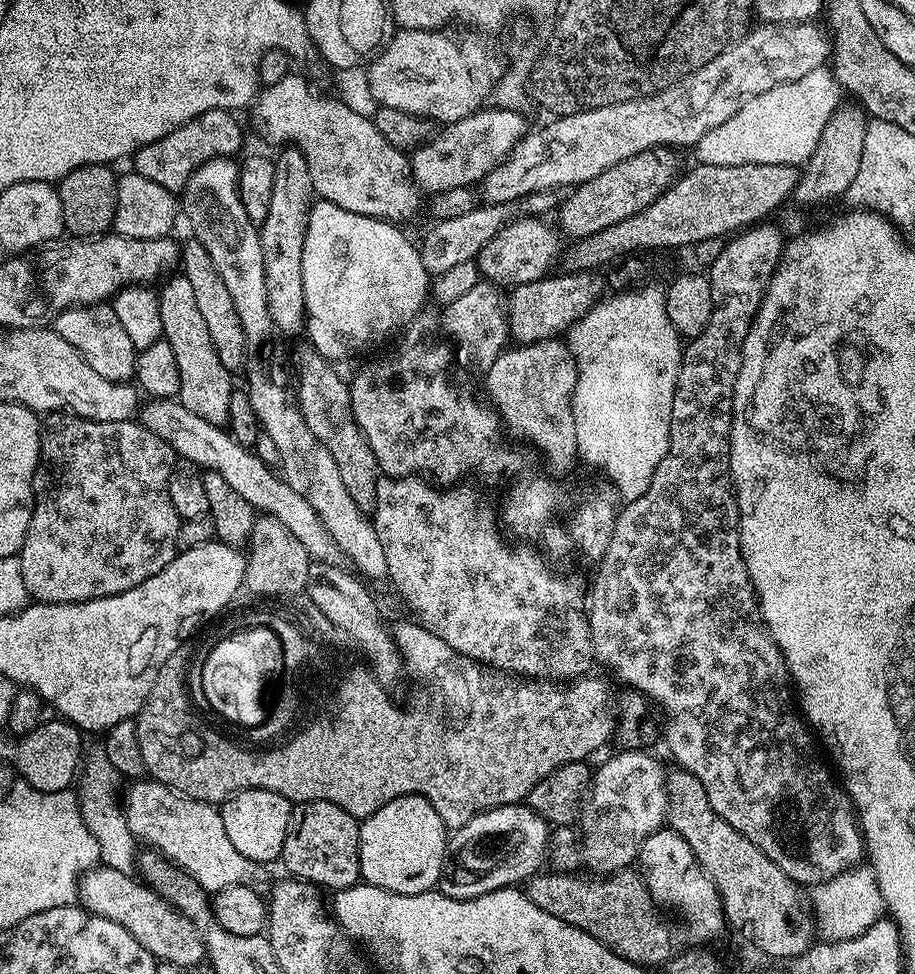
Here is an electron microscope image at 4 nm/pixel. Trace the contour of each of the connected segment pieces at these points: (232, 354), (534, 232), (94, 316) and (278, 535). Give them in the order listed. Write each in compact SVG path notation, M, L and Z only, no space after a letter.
M195 238L189 239L188 245L186 243L183 245L181 263L182 274L194 289L198 310L206 321L206 326L210 326L210 342L214 342L214 350L218 350L218 358L222 358L222 366L226 366L233 374L239 373L246 359L246 345L240 318L230 298L230 290L226 290L226 285L222 282L214 262L210 262L210 254L206 254L206 246L199 244Z
M524 214L519 218L513 218L505 228L498 230L498 234L490 238L490 242L482 246L480 251L478 267L481 277L501 289L511 290L517 284L534 282L549 275L555 269L552 267L555 264L557 267L561 259L560 240L562 241L562 236L553 225L552 229L546 221L547 219L544 218Z
M111 303L87 304L84 308L62 310L56 315L55 320L51 321L50 327L58 334L58 338L70 342L70 346L74 346L74 350L78 350L78 354L82 354L82 358L86 358L86 363L95 372L102 374L102 378L110 378L110 382L128 382L135 377L137 350L134 342L130 342L130 337L126 335L124 327L118 323Z
M257 515L252 535L248 537L246 545L246 563L244 566L244 582L248 582L258 592L261 598L264 595L272 595L275 598L281 596L296 596L305 591L308 586L308 565L310 557L306 546L286 530L278 518Z

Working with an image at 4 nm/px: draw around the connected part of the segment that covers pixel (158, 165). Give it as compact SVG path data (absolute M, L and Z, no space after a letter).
M219 108L206 110L206 114L198 114L190 122L178 126L166 138L158 138L158 142L150 142L142 146L131 157L131 167L142 178L150 178L150 182L158 182L158 186L166 186L173 194L183 193L186 182L202 166L211 160L232 158L244 144L244 132L235 120L231 111Z

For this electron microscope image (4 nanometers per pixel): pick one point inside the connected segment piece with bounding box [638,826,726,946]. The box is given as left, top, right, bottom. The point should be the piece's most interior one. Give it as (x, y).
(675, 879)

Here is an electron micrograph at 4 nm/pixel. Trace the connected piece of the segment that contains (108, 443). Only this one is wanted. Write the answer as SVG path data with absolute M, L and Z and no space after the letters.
M67 411L47 413L40 426L40 461L32 479L32 517L30 526L26 530L24 544L18 553L22 566L22 582L26 582L29 597L42 604L69 604L94 598L106 598L114 594L122 594L126 590L134 590L134 586L146 582L146 578L154 578L158 570L170 566L178 551L178 532L182 523L180 516L174 510L174 502L170 502L168 489L172 467L177 459L176 453L172 451L169 444L162 442L158 434L150 434L150 430L143 428L135 419L98 422L69 414Z

